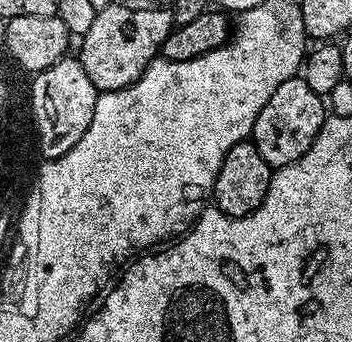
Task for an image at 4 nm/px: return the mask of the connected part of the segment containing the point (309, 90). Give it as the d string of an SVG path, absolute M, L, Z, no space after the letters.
M302 75L285 78L268 95L267 102L260 107L259 114L255 117L255 126L249 134L250 140L257 147L257 151L261 151L267 165L272 167L288 165L301 159L301 155L309 151L325 120L323 104L324 98L316 95L313 87L305 83Z

